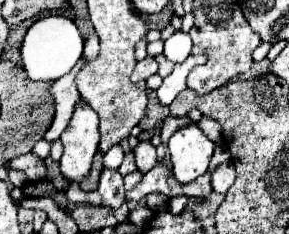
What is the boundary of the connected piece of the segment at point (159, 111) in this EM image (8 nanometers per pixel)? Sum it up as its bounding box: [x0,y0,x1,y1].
[138,89,170,131]

